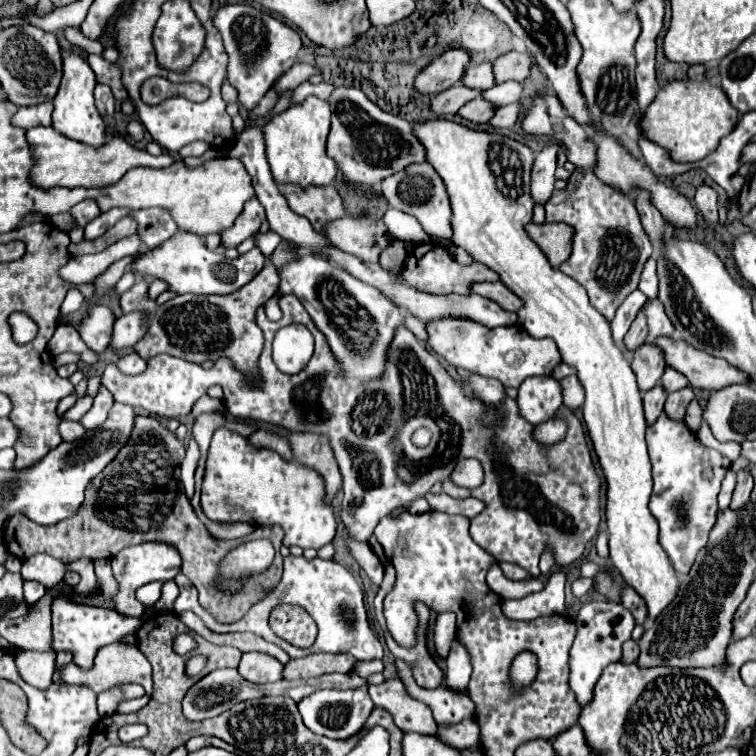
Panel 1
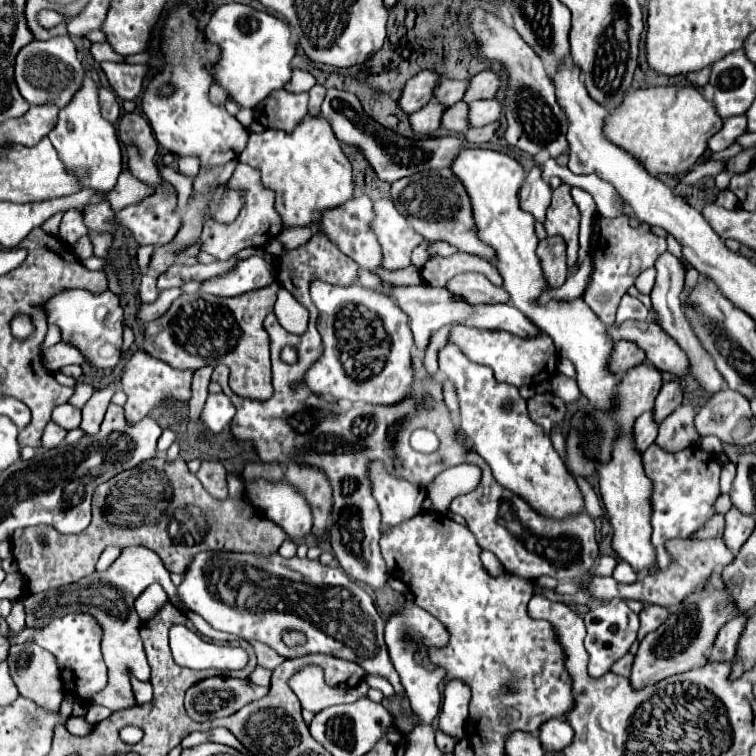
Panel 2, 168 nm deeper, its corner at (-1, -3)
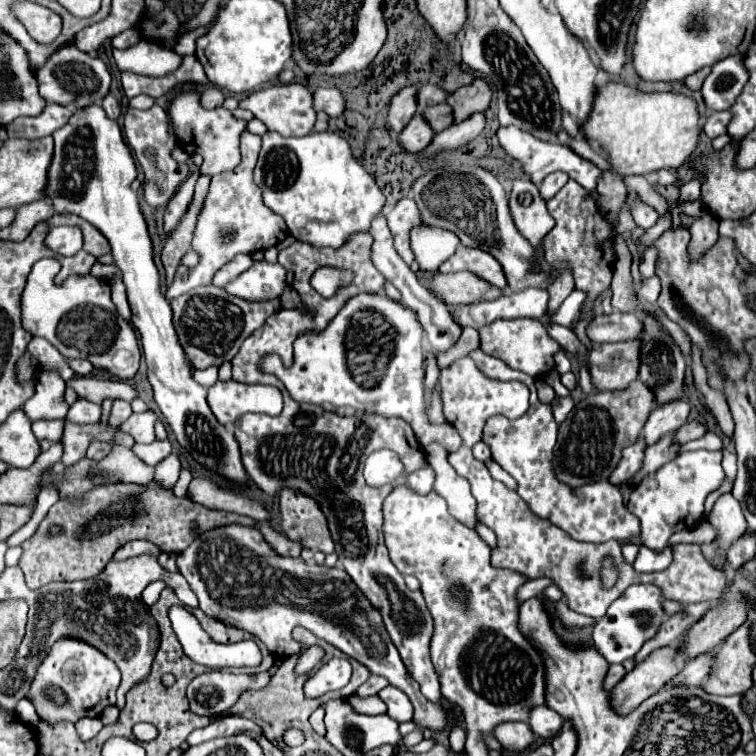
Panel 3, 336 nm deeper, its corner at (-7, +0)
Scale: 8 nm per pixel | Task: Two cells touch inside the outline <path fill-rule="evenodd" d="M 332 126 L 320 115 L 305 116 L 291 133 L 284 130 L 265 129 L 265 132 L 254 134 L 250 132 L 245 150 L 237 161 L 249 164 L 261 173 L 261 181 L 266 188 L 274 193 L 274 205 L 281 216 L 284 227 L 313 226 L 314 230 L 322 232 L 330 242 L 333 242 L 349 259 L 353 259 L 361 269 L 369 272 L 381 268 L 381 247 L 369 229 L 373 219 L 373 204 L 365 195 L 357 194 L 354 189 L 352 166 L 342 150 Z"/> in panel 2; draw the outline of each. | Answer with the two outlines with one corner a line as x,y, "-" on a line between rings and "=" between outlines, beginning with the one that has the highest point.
320,115
305,116
291,133
284,130
265,129
265,132
250,132
245,150
237,161
249,164
261,173
261,181
274,193
274,205
281,216
284,227
313,226
322,210
334,208
353,197
355,192
352,166
342,150
332,126
=
355,193
345,203
322,210
319,220
316,220
313,225
314,230
322,232
330,242
339,248
339,251
344,252
349,259
353,259
361,269
369,270
371,273
381,268
381,247
369,229
369,224
374,216
373,204
374,201
367,196

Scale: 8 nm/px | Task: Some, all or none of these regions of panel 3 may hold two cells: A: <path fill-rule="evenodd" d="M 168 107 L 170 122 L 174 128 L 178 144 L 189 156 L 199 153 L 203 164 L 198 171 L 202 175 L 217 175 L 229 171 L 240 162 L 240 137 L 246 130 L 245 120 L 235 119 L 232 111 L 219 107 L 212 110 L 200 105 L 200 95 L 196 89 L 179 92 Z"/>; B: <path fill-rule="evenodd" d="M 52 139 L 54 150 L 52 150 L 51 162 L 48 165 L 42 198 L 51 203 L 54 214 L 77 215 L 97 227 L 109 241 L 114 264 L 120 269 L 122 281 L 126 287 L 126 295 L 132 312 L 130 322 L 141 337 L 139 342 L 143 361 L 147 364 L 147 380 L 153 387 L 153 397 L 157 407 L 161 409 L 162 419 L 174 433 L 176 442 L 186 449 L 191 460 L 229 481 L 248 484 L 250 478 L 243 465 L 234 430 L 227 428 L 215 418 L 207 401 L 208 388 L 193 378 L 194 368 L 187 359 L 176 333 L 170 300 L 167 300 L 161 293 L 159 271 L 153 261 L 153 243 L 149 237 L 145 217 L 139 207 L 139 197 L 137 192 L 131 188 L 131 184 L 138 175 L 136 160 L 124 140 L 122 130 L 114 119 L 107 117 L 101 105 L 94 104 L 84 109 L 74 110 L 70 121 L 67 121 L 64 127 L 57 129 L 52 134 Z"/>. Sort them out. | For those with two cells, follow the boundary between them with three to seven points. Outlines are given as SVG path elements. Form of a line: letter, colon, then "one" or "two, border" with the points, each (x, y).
A: one
B: one

